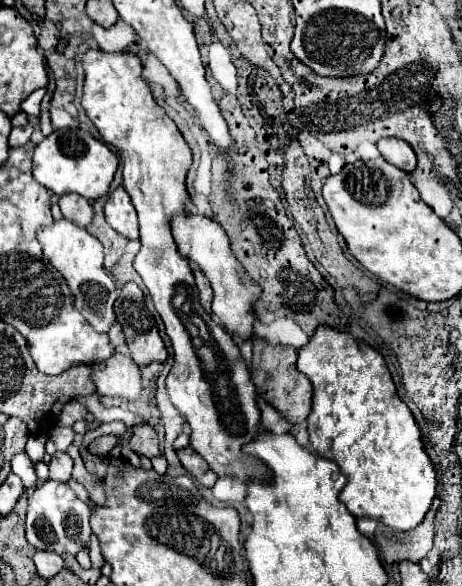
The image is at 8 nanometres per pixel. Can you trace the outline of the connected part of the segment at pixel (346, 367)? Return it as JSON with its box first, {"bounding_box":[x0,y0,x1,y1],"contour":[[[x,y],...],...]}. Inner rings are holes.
{"bounding_box":[297,329,437,531],"contour":[[[317,329],[309,343],[299,349],[297,369],[313,383],[313,409],[307,417],[311,447],[317,455],[333,459],[347,477],[339,499],[355,517],[371,517],[397,531],[417,527],[437,493],[437,471],[425,451],[419,423],[407,403],[397,395],[383,355],[351,335],[335,329]]]}

